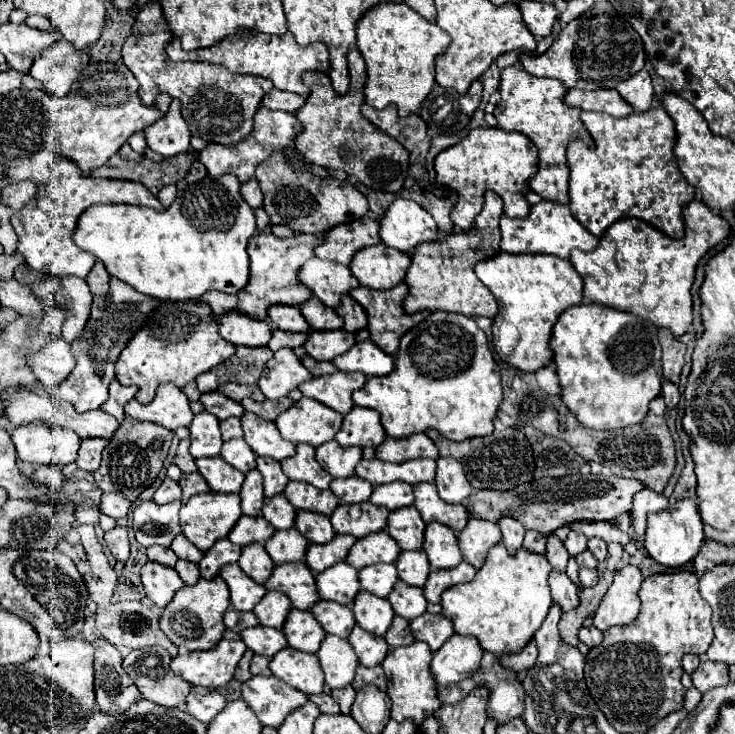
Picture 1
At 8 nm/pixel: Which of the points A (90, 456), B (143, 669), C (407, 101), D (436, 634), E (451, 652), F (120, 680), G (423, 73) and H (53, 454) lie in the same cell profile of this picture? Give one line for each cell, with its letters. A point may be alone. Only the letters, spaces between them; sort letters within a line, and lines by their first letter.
A
B
C G
D
E
F
H

